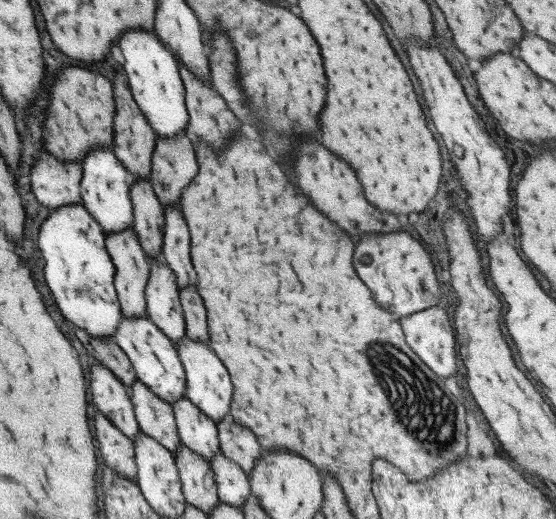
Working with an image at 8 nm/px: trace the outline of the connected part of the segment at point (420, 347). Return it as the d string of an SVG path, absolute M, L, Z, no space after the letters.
M435 305L429 307L424 311L417 311L408 317L399 319L403 334L405 335L405 342L414 349L414 353L440 377L450 377L456 373L456 338L454 338L454 331L450 325L450 317L446 314L446 310Z

